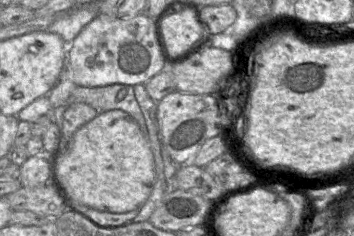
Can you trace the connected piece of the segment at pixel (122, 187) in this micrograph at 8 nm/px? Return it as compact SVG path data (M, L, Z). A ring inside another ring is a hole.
M123 110L99 113L81 126L74 133L64 152L61 146L54 160L54 172L59 187L74 206L76 206L75 203L79 203L112 213L140 209L150 196L155 182L155 163L149 141L137 122Z

